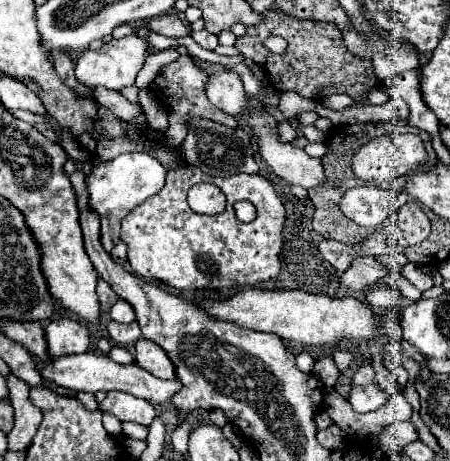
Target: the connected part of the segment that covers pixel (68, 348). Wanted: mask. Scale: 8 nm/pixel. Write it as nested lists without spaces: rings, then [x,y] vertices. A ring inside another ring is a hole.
[[[71,318],[49,322],[45,328],[45,338],[49,344],[49,354],[53,356],[81,354],[89,348],[89,330]]]

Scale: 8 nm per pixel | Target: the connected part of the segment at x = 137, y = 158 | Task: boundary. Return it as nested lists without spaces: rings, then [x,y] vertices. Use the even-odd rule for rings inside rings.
[[[127,152],[109,160],[101,166],[95,166],[87,176],[87,190],[89,190],[89,206],[101,214],[101,242],[107,252],[119,242],[121,220],[149,196],[157,194],[165,184],[167,170],[159,164],[157,158],[139,152]]]

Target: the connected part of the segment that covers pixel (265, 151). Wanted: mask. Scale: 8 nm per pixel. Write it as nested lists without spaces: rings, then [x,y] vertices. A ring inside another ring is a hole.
[[[263,108],[249,112],[249,126],[259,134],[259,154],[263,156],[263,160],[273,168],[273,172],[279,178],[283,178],[289,184],[297,184],[305,190],[311,190],[311,188],[317,188],[317,186],[325,184],[325,172],[323,172],[321,158],[311,158],[301,148],[295,148],[291,144],[281,144],[279,142],[279,132],[275,128],[275,118],[269,116]]]

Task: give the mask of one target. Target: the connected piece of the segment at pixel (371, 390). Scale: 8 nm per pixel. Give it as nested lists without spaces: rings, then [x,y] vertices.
[[[369,384],[369,386],[353,386],[349,392],[349,402],[353,406],[355,412],[373,412],[377,408],[381,408],[387,400],[391,398],[389,392],[385,392],[379,384]]]

